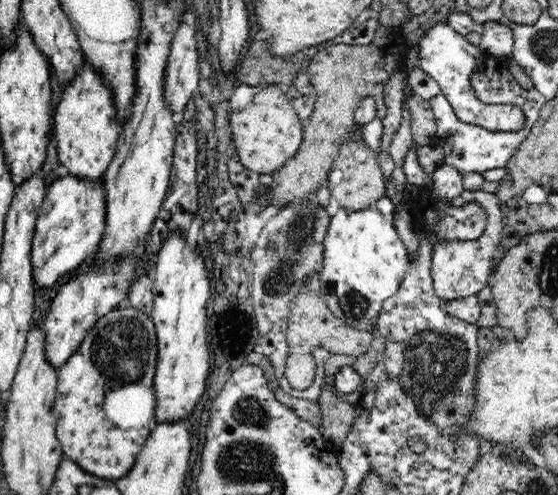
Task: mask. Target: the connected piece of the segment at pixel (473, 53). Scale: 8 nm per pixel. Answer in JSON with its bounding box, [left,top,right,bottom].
[418,23,526,132]

